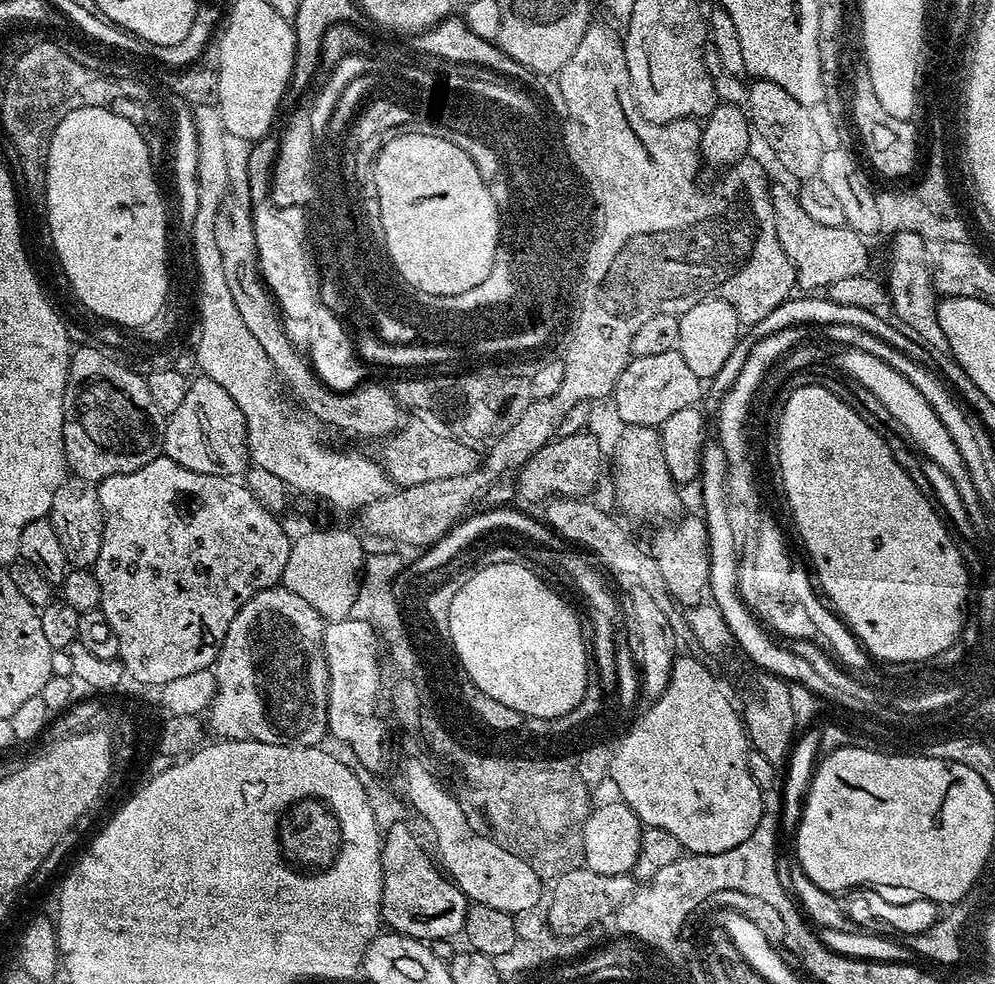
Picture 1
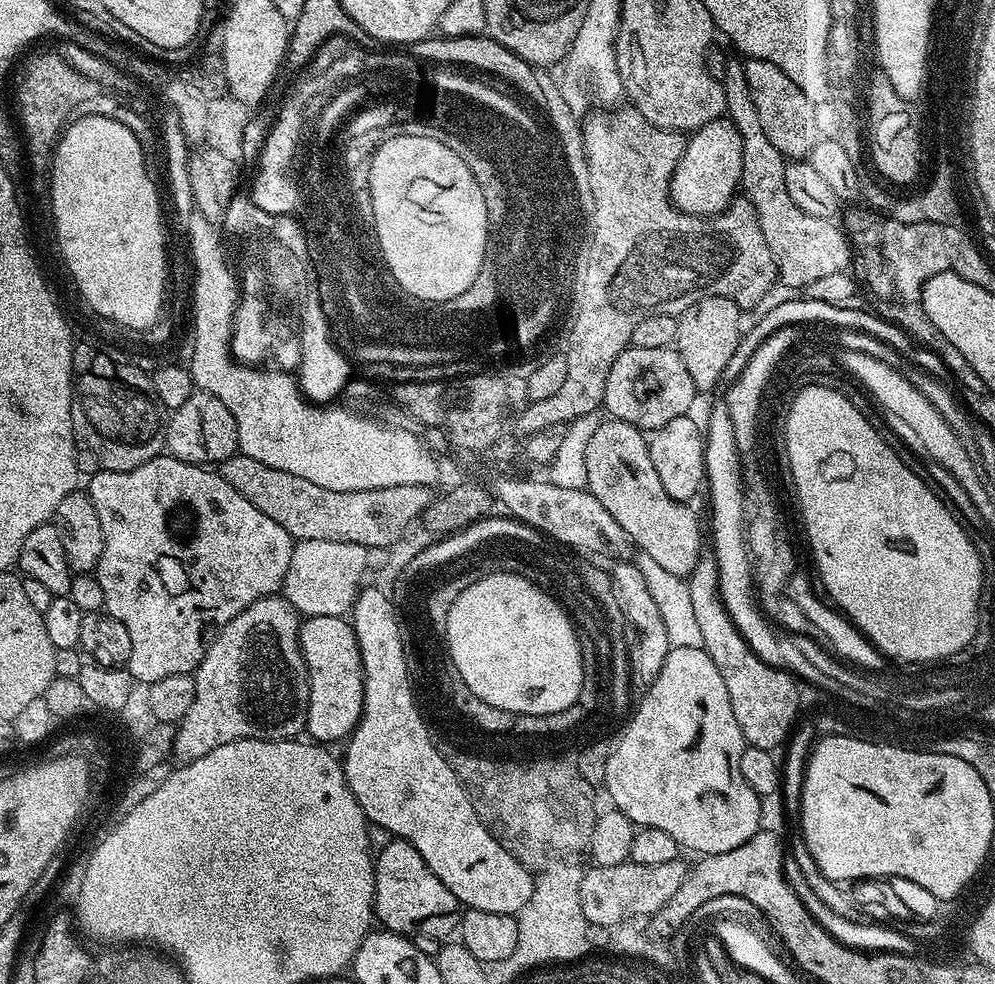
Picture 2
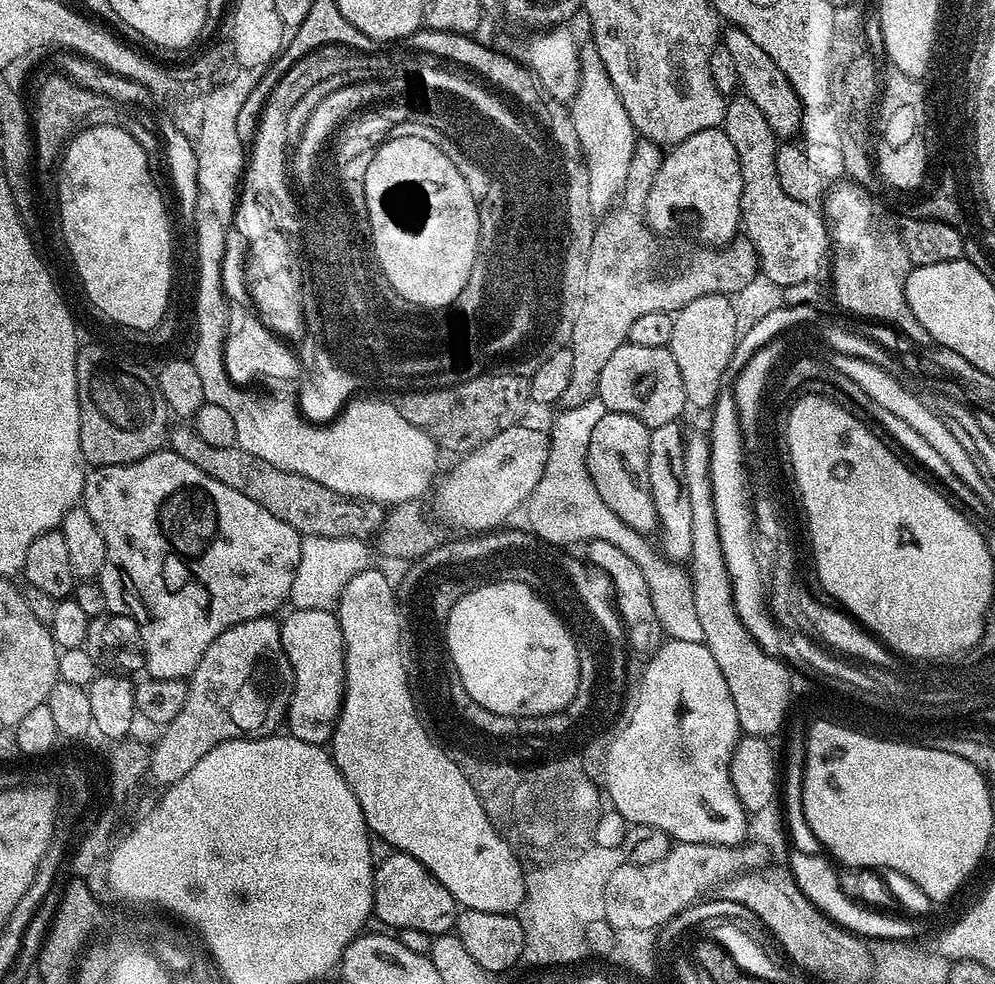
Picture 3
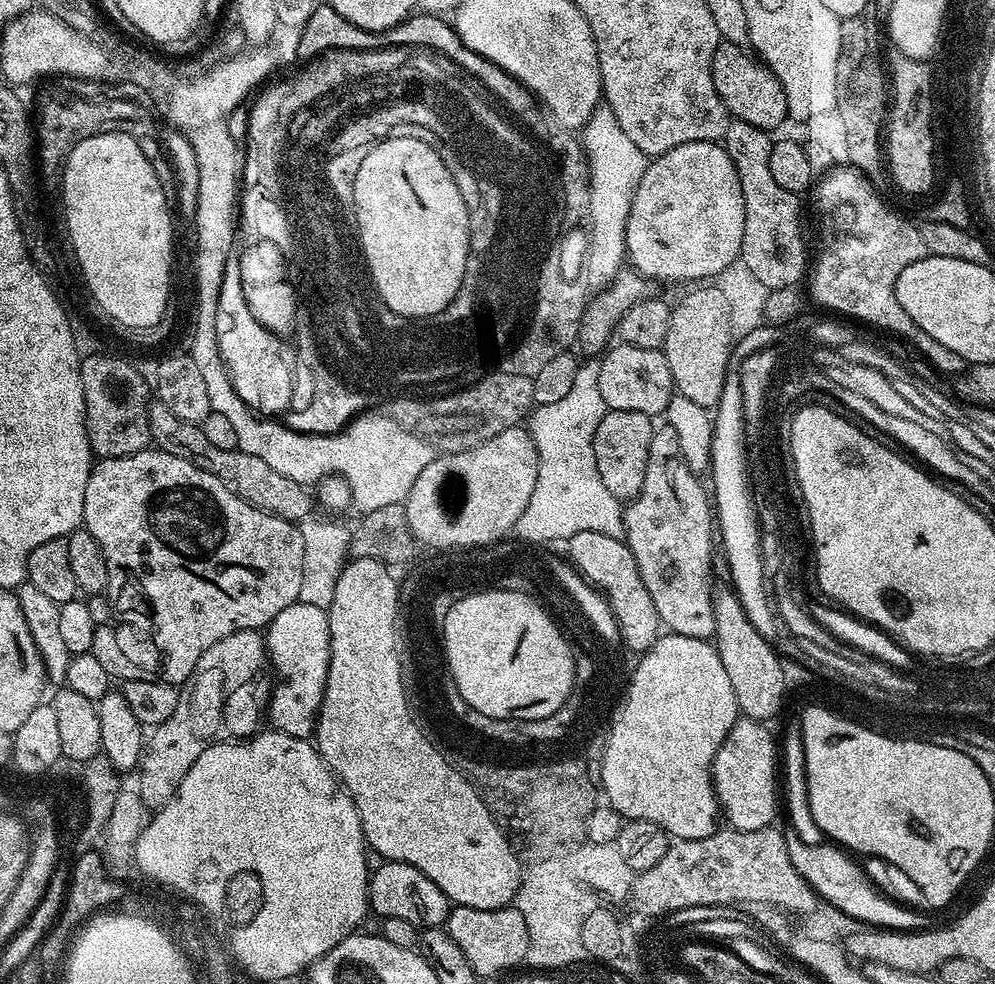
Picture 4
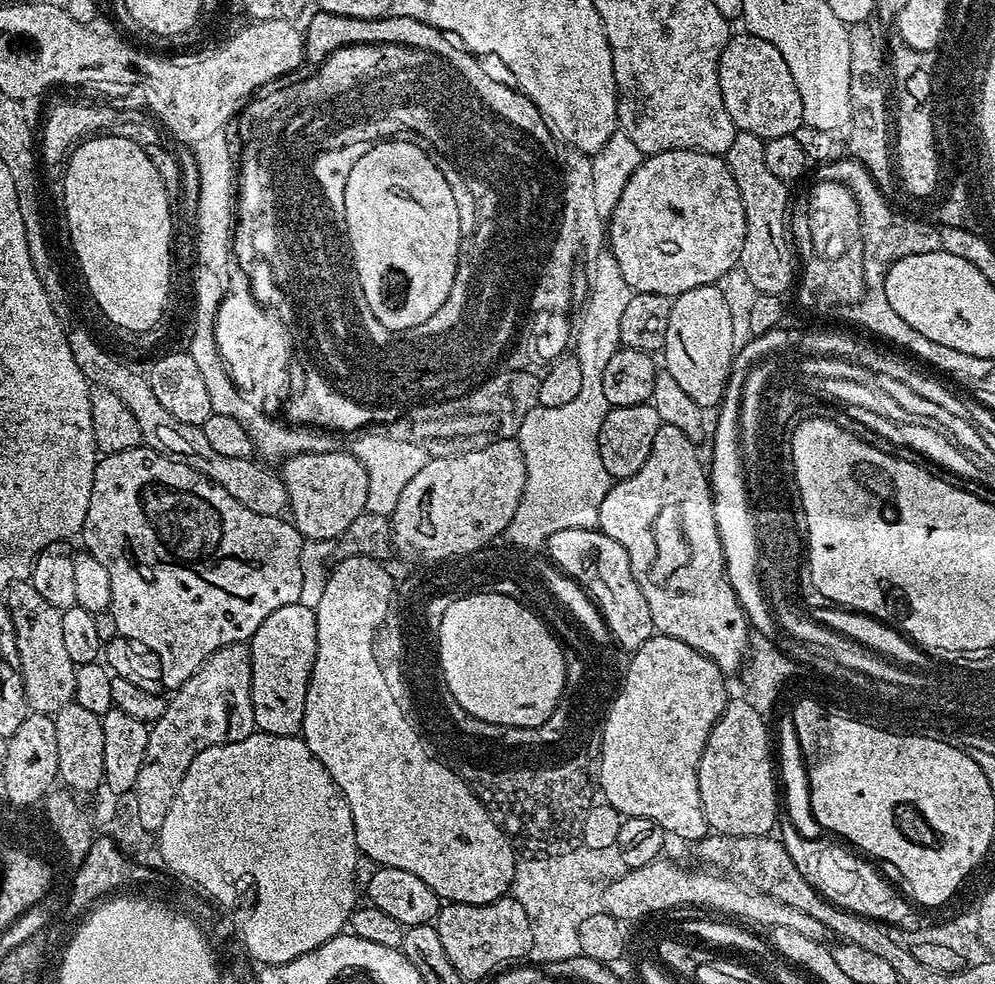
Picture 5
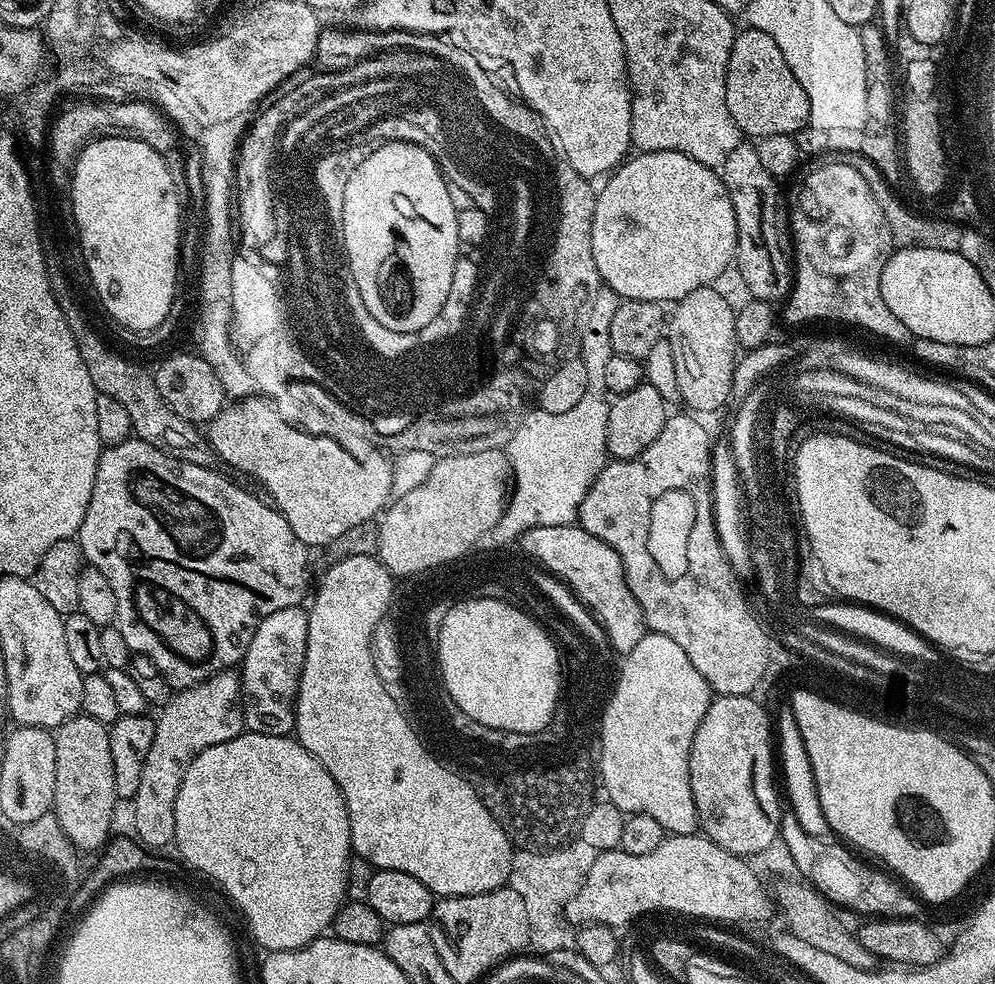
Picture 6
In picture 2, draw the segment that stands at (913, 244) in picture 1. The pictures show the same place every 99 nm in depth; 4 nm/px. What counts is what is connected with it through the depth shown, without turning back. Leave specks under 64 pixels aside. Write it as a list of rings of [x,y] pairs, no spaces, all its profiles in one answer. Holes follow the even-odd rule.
[[[932,221],[900,222],[888,224],[884,228],[884,252],[888,252],[888,264],[892,264],[892,276],[896,276],[896,284],[900,284],[900,292],[908,296],[908,308],[900,312],[900,325],[905,332],[916,336],[949,368],[952,372],[965,371],[966,365],[962,354],[958,354],[954,342],[950,342],[930,322],[920,303],[920,295],[924,284],[934,274],[942,274],[952,267],[952,256],[949,243],[946,242],[945,225]]]

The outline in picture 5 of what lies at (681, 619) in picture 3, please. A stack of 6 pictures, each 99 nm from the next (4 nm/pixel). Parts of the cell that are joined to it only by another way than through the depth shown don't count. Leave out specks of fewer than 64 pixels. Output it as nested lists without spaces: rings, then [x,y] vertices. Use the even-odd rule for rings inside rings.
[[[580,404],[582,412],[578,416],[562,412],[560,406],[537,406],[522,422],[518,441],[525,458],[525,490],[506,531],[507,543],[513,549],[543,549],[550,534],[558,534],[558,530],[599,525],[602,498],[614,483],[606,466],[602,466],[602,454],[598,454],[598,434],[609,405]]]

